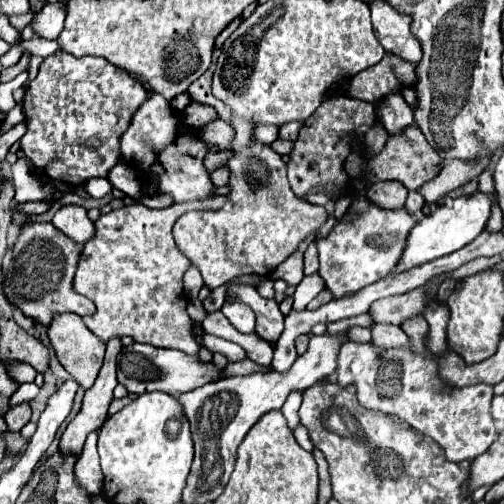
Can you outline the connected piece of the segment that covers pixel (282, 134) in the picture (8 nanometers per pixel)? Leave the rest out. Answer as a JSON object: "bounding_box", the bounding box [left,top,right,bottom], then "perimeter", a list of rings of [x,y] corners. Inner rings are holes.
{"bounding_box":[279,122,301,140],"perimeter":[[[291,122],[287,126],[281,126],[279,128],[279,140],[295,140],[299,134],[299,128],[301,128],[301,122]]]}

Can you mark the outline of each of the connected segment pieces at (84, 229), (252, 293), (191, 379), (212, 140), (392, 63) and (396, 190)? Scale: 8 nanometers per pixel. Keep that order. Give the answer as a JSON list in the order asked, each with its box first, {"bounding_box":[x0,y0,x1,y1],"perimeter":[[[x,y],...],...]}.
[{"bounding_box":[51,206,95,244],"perimeter":[[[61,206],[53,220],[51,220],[63,234],[67,234],[71,240],[83,244],[85,240],[89,240],[95,234],[93,222],[87,218],[87,210],[81,206]]]},{"bounding_box":[227,286,283,342],"perimeter":[[[231,286],[227,290],[229,298],[239,298],[241,302],[249,304],[251,310],[257,316],[257,326],[255,332],[267,340],[267,342],[277,342],[281,332],[283,332],[283,312],[279,310],[279,304],[275,300],[261,298],[255,288],[251,286]]]},{"bounding_box":[117,344,221,396],"perimeter":[[[133,344],[129,348],[123,348],[117,358],[117,380],[123,384],[129,392],[167,392],[171,396],[179,396],[183,392],[189,392],[201,384],[213,382],[221,376],[219,368],[207,368],[201,360],[195,360],[193,356],[187,356],[181,350],[165,350],[165,348],[155,348],[149,344]]]},{"bounding_box":[199,120,233,150],"perimeter":[[[213,120],[199,130],[199,136],[209,144],[211,150],[227,150],[233,142],[233,126],[225,120]]]},{"bounding_box":[345,52,415,102],"perimeter":[[[389,52],[383,56],[379,64],[357,74],[345,92],[345,96],[359,98],[365,102],[375,102],[379,96],[387,92],[399,92],[401,86],[415,84],[415,64],[399,60]]]},{"bounding_box":[367,180,407,210],"perimeter":[[[389,180],[389,182],[375,182],[369,190],[367,190],[367,198],[383,208],[383,210],[401,210],[405,206],[407,200],[407,188],[403,184],[397,184],[397,180]]]}]

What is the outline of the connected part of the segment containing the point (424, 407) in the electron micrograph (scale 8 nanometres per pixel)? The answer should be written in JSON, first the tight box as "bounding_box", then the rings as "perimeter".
{"bounding_box":[335,342,497,462],"perimeter":[[[345,342],[337,356],[335,374],[337,384],[357,388],[357,400],[361,406],[397,416],[421,434],[431,436],[451,462],[473,460],[495,442],[497,432],[489,412],[493,386],[449,386],[435,374],[435,364],[431,360],[411,354],[407,348],[375,352],[369,342]]]}

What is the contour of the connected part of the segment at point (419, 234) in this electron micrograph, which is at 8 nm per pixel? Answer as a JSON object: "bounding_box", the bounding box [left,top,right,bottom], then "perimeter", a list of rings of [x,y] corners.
{"bounding_box":[391,192,491,274],"perimeter":[[[475,192],[471,196],[459,196],[459,198],[449,198],[445,204],[437,206],[431,214],[423,216],[417,220],[413,226],[413,232],[409,232],[409,240],[405,240],[405,252],[401,254],[401,260],[393,268],[391,274],[401,274],[407,272],[415,266],[421,266],[425,262],[437,260],[441,256],[447,256],[465,244],[469,244],[477,234],[483,232],[487,218],[489,218],[489,208],[491,208],[491,196]]]}

